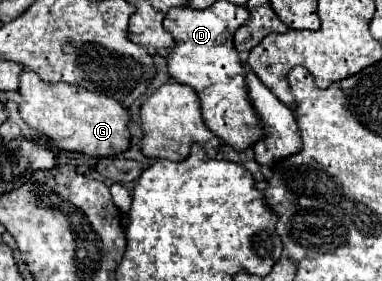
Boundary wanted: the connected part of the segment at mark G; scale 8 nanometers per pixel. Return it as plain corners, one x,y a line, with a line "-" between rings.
31,71
21,73
19,95
21,119
39,139
49,141
57,149
77,151
91,157
111,157
129,147
127,109
111,97
91,93
83,87
71,87
67,83
45,83

